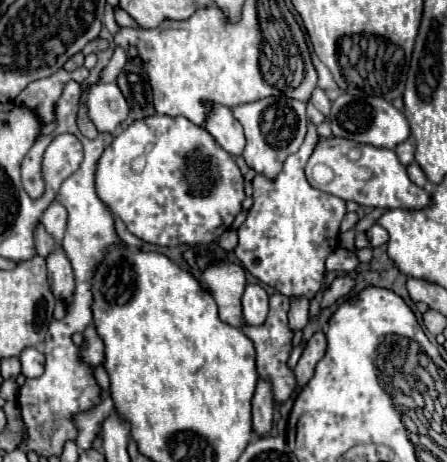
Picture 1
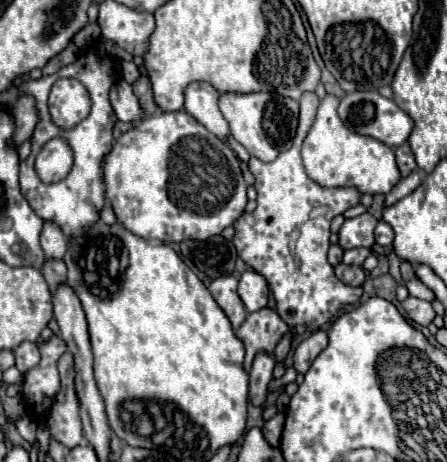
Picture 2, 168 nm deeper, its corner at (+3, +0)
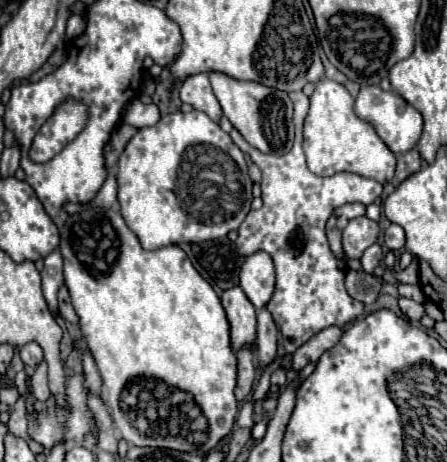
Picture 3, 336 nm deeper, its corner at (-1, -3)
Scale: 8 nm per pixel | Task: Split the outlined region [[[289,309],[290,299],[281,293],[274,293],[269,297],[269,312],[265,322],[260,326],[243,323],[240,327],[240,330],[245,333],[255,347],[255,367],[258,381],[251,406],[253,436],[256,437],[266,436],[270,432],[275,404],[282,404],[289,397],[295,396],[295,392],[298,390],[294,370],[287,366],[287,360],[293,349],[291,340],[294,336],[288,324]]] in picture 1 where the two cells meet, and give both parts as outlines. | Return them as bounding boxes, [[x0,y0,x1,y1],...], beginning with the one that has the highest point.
[[240,293,298,404],[251,379,275,436]]

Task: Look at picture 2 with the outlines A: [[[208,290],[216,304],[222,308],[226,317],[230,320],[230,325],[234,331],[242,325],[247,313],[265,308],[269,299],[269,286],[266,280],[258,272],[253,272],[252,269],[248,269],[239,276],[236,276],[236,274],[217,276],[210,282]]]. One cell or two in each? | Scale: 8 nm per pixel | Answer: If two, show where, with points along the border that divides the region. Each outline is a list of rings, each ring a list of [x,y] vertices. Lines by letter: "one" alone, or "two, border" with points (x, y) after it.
A: two, border (238, 276), (237, 295), (243, 303), (246, 313)

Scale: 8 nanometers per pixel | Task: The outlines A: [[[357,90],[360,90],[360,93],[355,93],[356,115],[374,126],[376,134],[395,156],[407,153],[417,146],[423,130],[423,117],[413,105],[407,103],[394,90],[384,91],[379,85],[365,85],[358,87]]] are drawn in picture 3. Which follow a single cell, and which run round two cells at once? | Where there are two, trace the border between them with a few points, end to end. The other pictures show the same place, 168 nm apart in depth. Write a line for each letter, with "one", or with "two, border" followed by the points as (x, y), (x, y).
A: one

